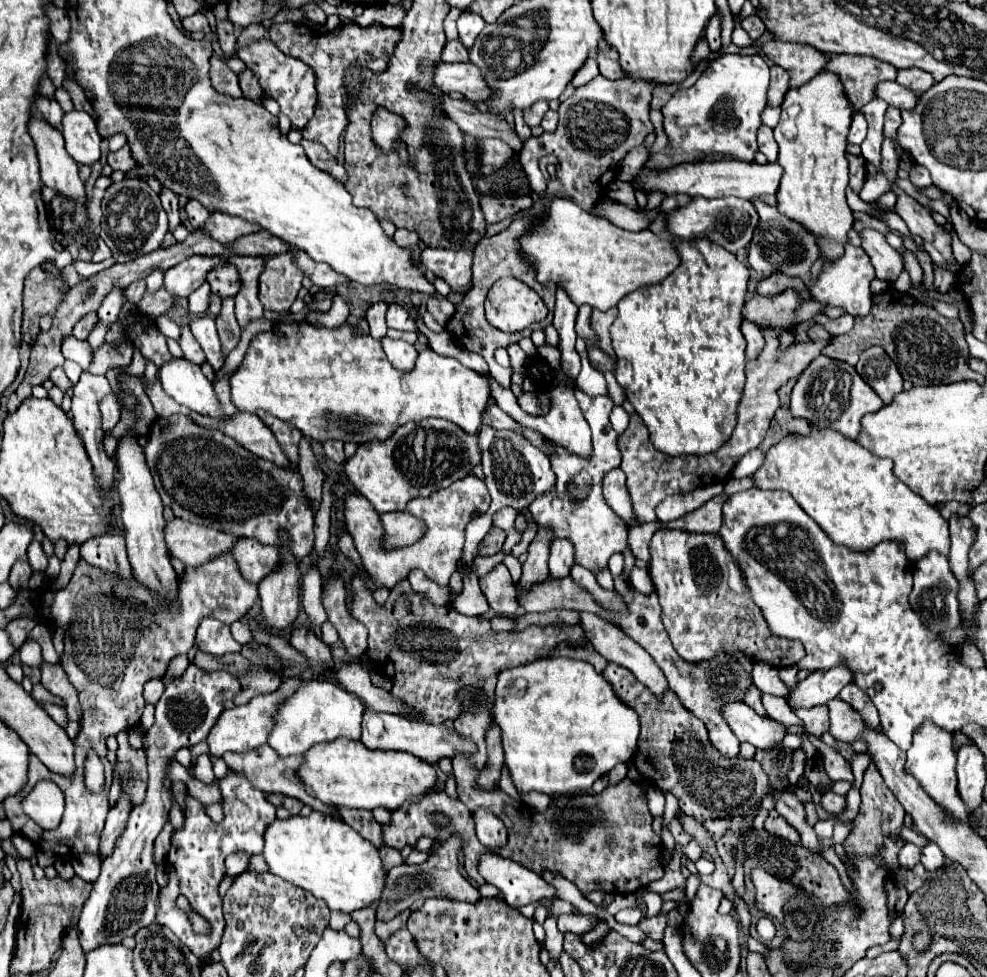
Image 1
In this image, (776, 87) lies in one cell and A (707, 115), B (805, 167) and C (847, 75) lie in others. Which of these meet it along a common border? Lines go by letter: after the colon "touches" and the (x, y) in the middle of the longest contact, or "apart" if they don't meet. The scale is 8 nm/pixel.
A: touches (768, 84)
B: touches (784, 96)
C: apart

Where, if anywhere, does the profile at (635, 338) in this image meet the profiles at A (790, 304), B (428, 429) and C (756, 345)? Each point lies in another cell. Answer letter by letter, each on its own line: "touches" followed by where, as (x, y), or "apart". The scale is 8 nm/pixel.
A: touches (742, 308)
B: apart
C: touches (744, 339)

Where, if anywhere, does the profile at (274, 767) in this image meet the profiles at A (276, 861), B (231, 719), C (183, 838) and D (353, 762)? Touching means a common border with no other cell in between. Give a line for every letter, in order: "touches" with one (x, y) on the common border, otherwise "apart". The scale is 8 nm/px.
A: touches (322, 812)
B: touches (249, 750)
C: touches (247, 780)
D: touches (306, 789)

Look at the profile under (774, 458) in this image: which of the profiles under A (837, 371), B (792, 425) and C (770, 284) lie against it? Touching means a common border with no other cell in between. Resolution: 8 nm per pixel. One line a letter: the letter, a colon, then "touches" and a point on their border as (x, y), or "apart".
A: touches (834, 430)
B: touches (788, 434)
C: apart

